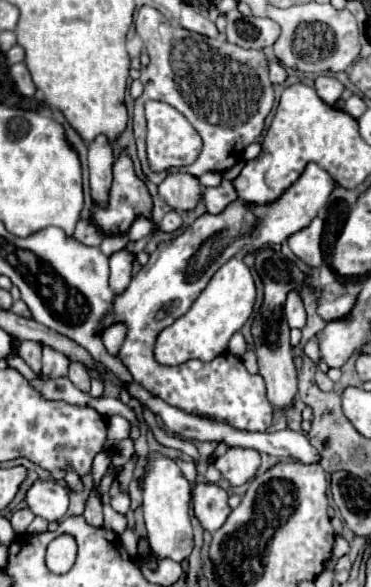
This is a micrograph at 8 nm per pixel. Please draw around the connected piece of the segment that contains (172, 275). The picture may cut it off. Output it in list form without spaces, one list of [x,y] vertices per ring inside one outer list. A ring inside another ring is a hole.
[[[309,163],[299,181],[275,203],[257,207],[237,199],[223,213],[203,213],[175,239],[161,241],[151,253],[149,263],[131,279],[129,287],[121,295],[113,297],[109,313],[101,319],[101,331],[115,323],[123,323],[127,327],[127,335],[117,357],[125,363],[133,381],[185,413],[223,421],[237,429],[267,431],[273,407],[265,397],[263,377],[251,375],[239,357],[225,353],[209,363],[192,359],[179,366],[165,367],[153,357],[153,339],[189,309],[227,259],[239,253],[255,253],[269,243],[285,243],[289,235],[307,227],[317,213],[329,206],[333,187],[335,183],[331,175],[317,163]]]

